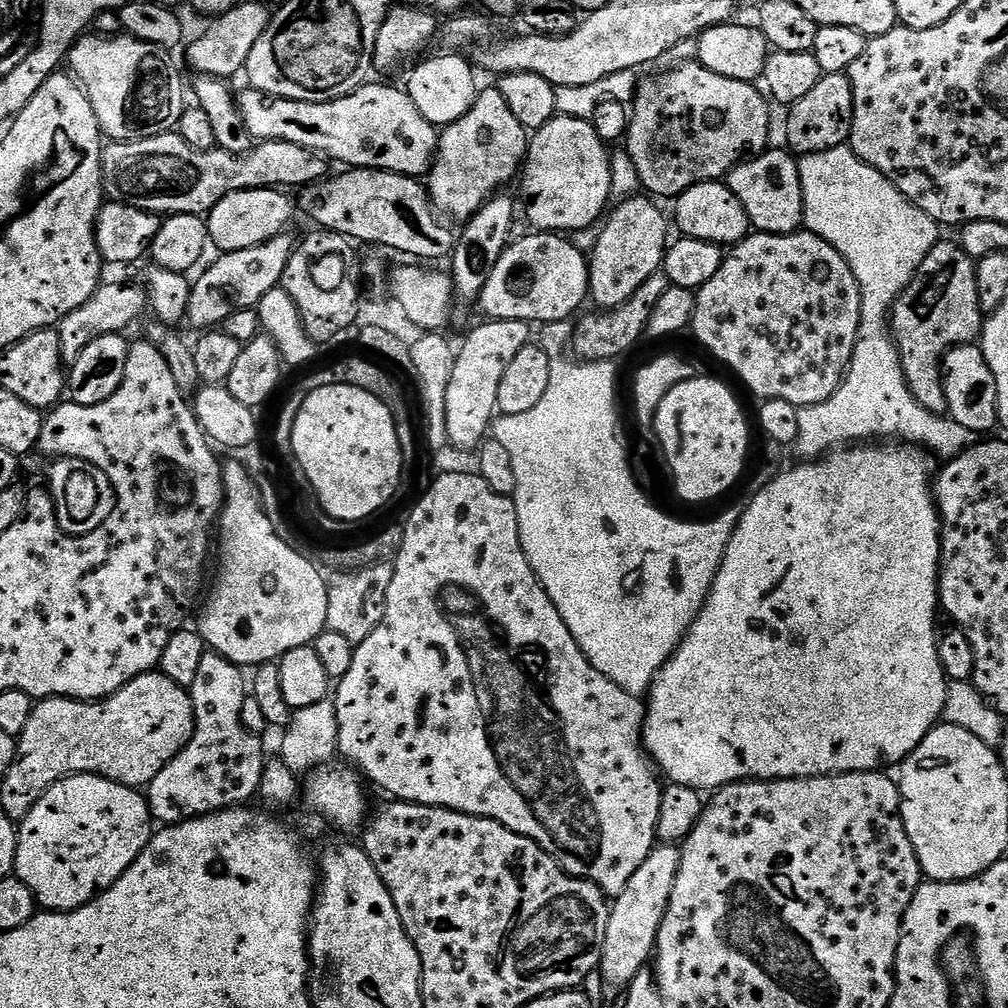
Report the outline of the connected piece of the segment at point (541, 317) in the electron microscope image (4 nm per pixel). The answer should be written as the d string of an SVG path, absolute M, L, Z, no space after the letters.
M539 230L531 234L533 236L524 236L521 240L516 238L509 243L502 258L498 258L486 286L480 292L478 304L479 307L484 307L485 317L488 320L526 320L537 326L553 324L559 320L571 321L581 311L579 308L583 306L584 300L586 304L589 299L588 260L585 253L583 256L568 241L571 239L563 235Z

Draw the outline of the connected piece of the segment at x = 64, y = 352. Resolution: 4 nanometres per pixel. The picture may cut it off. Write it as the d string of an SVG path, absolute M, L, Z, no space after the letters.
M136 282L118 285L101 283L96 293L86 298L86 302L78 306L78 310L66 314L66 318L58 325L60 356L64 359L65 365L71 366L78 358L78 354L82 354L82 350L86 350L90 342L94 342L94 338L127 333L127 328L146 312L150 304L147 291L138 285Z

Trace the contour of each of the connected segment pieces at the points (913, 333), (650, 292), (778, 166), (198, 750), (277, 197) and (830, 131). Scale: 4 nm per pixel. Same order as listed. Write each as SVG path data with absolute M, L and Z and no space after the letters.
M941 239L930 250L930 254L917 270L910 286L896 300L892 307L892 336L896 340L896 348L900 351L902 370L908 379L908 388L914 398L922 406L937 414L947 413L948 403L944 393L944 377L942 361L951 348L960 348L964 344L976 344L982 335L985 313L980 310L978 302L978 282L976 281L976 261L964 253L959 243Z
M661 270L654 273L650 278L646 278L646 282L642 282L642 286L638 286L635 294L621 308L592 310L589 316L581 315L575 321L572 329L571 351L576 351L577 354L575 353L575 355L584 362L619 361L620 356L626 355L640 339L642 341L645 339L650 314L654 314L654 306L658 306L662 294L666 294L669 286L668 276Z
M765 150L747 162L741 162L728 173L728 189L742 202L749 225L757 232L785 236L801 231L804 222L804 199L800 181L800 165L791 151Z
M211 650L205 651L202 662L198 665L198 675L194 678L194 682L190 689L192 709L194 710L194 718L196 719L194 734L190 738L190 742L187 746L185 746L185 748L146 786L146 799L148 802L148 809L152 811L153 821L159 822L164 826L181 824L184 820L194 820L198 816L209 816L211 812L221 812L227 808L238 808L247 805L249 801L251 801L248 799L250 799L252 795L255 797L257 793L259 793L262 774L264 773L264 766L266 763L263 744L265 741L261 739L261 737L255 736L253 732L248 732L246 726L242 722L242 706L244 705L244 698L246 695L246 676L244 680L244 676L240 671L242 671L241 665L230 662L224 656L218 655L217 652Z
M274 188L242 190L226 194L212 211L207 213L208 238L213 245L220 247L221 253L246 250L250 246L264 244L270 238L281 235L292 220L292 204L283 191Z
M830 72L821 76L818 86L797 104L788 108L787 147L800 156L842 148L849 143L854 114L854 90L850 78L843 72Z

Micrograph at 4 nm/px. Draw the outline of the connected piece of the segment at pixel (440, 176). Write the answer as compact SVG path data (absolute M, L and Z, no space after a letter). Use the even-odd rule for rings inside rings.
M492 86L479 93L472 109L440 132L436 161L426 177L429 196L453 221L467 221L491 196L501 191L503 184L517 179L528 154L529 129L514 118L499 87ZM453 216L453 218L451 217ZM456 219L456 220L455 220Z

